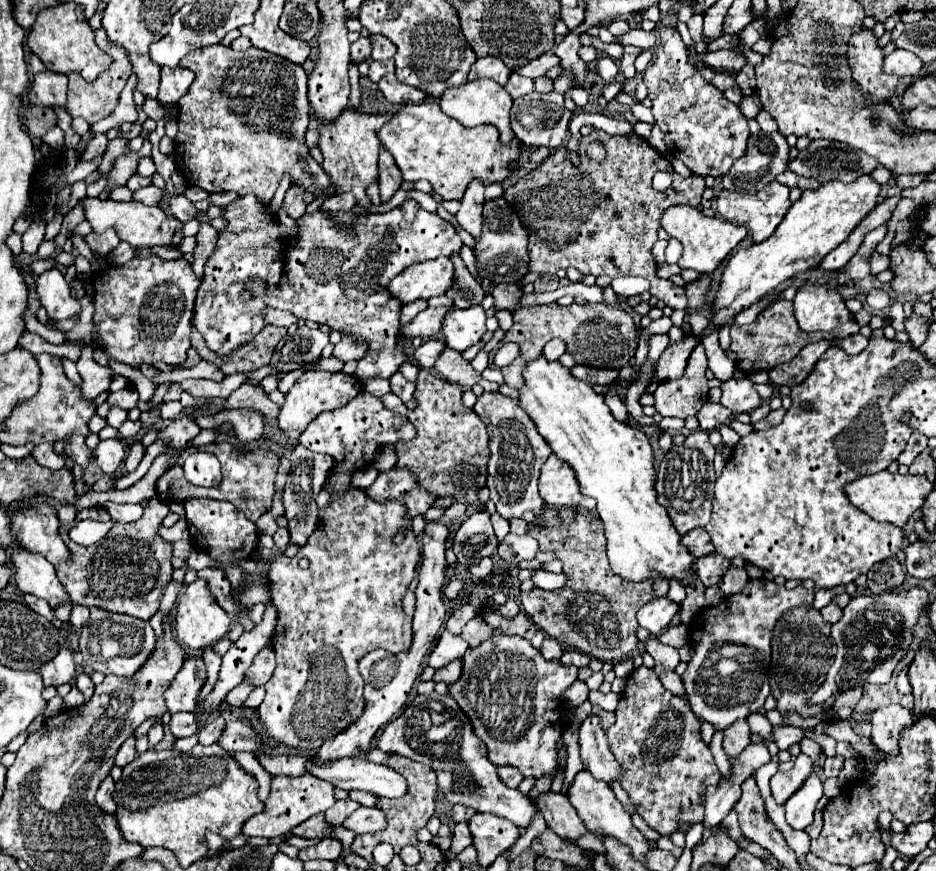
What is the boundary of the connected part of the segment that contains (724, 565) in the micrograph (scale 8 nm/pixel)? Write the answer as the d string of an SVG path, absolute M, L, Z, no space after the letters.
M712 553L712 555L706 555L706 557L700 557L696 561L696 571L702 579L702 583L706 587L712 587L712 585L718 585L720 579L724 577L724 573L728 571L730 567L730 559L718 555L718 553Z

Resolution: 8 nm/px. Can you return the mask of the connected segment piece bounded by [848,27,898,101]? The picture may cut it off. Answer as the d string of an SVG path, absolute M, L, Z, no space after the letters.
M860 27L858 33L850 39L850 47L848 47L848 59L850 59L850 67L852 67L852 79L858 81L860 89L864 93L872 93L874 99L878 101L888 101L894 91L896 91L896 75L886 75L882 65L884 65L884 51L882 47L878 45L878 37L874 35L872 29L866 29L866 27Z

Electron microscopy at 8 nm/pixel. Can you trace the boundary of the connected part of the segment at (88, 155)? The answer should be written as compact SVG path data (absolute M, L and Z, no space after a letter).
M96 135L96 137L86 145L86 151L82 153L82 159L84 159L84 161L92 161L92 159L96 159L96 157L104 155L106 143L108 143L106 135Z

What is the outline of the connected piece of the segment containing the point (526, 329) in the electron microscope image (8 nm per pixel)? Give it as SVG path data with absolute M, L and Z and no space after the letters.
M498 283L494 285L492 293L494 297L494 307L496 309L506 309L512 313L514 317L514 325L512 329L506 333L504 343L506 341L514 341L520 345L520 357L508 365L508 367L500 367L502 375L504 375L504 383L508 387L520 389L524 383L524 367L538 359L542 355L544 345L548 343L546 339L540 337L550 337L550 339L562 339L566 343L566 351L574 357L576 363L580 365L592 365L596 363L596 367L606 367L606 369L622 369L624 365L628 365L628 361L634 357L636 353L636 325L630 313L614 307L614 305L606 305L606 303L586 303L586 305L578 305L572 303L568 307L560 307L558 303L550 303L550 305L542 305L542 307L524 307L520 305L522 299L522 289L514 283Z

